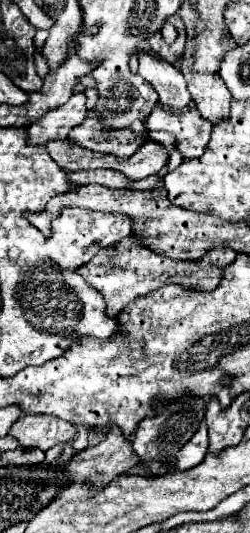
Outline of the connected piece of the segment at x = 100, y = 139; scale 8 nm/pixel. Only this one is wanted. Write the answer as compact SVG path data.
M86 118L80 126L70 130L68 138L76 140L80 146L88 150L116 154L122 158L132 156L146 142L146 134L140 136L132 128L104 130L98 118Z

